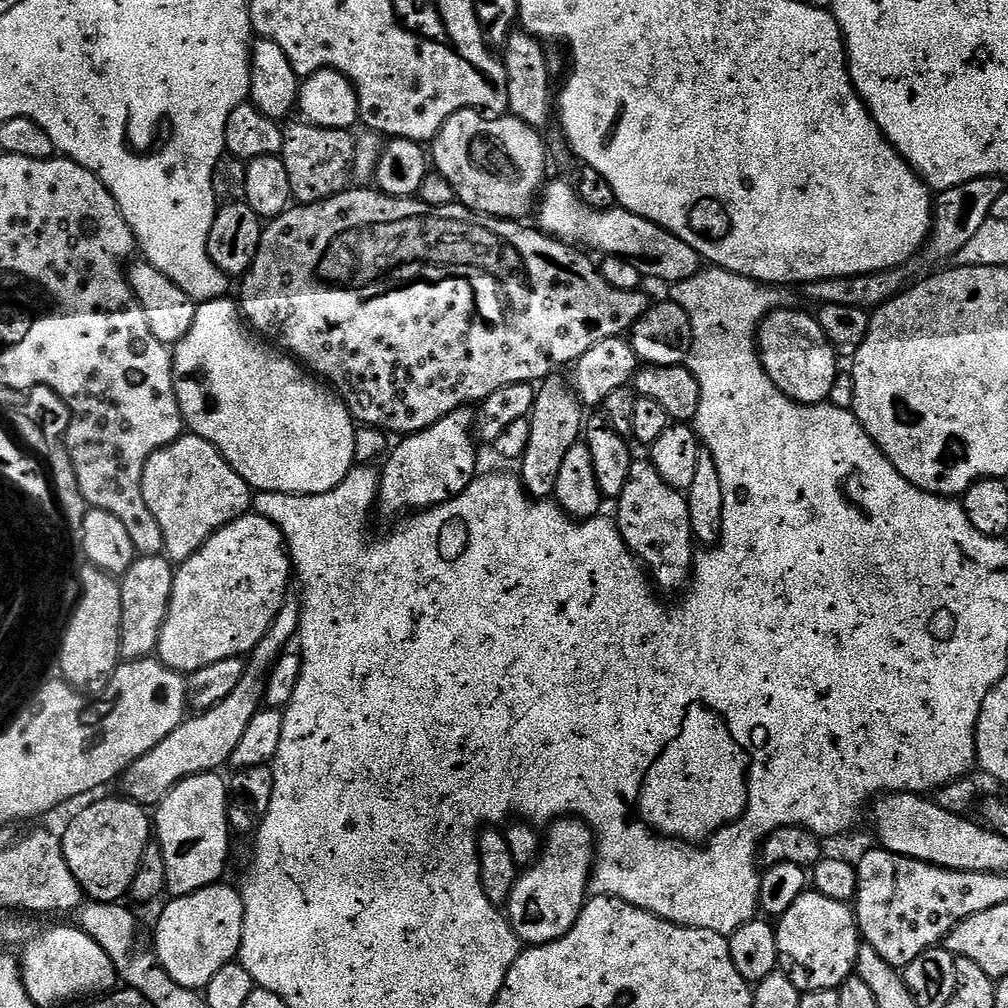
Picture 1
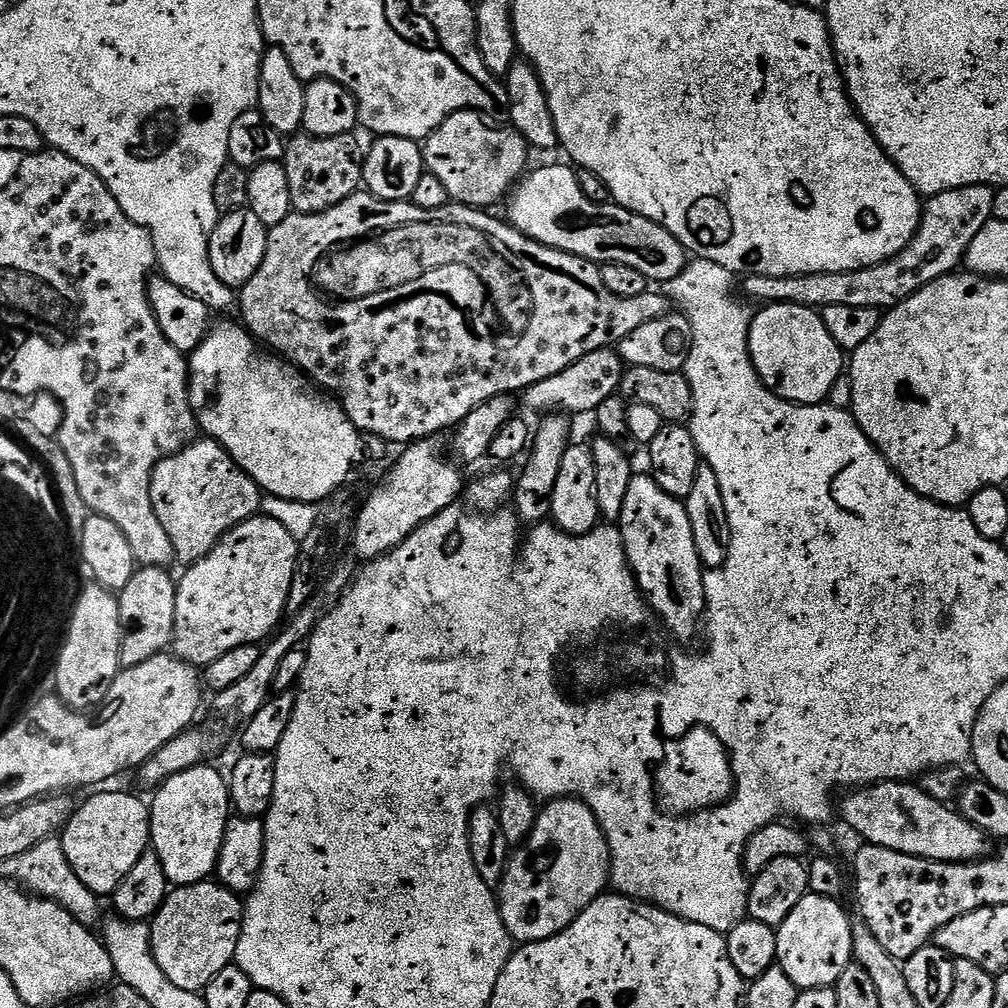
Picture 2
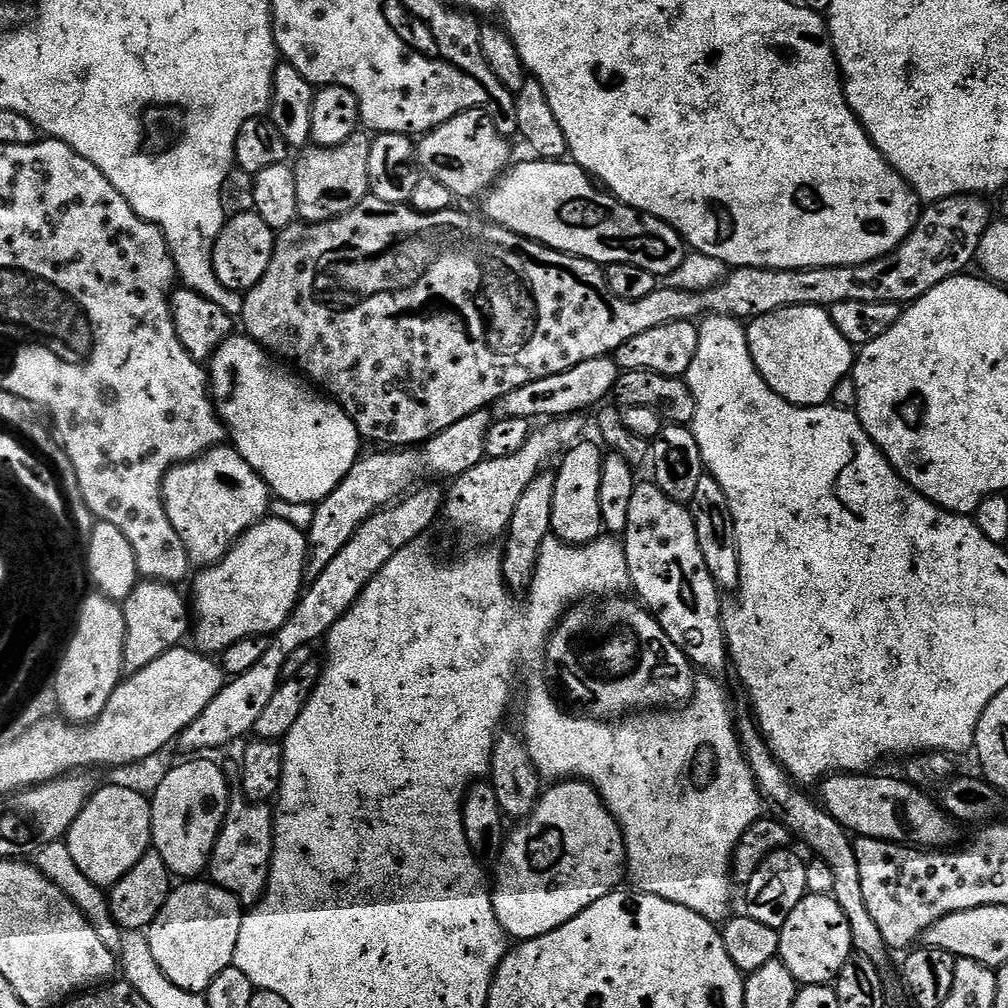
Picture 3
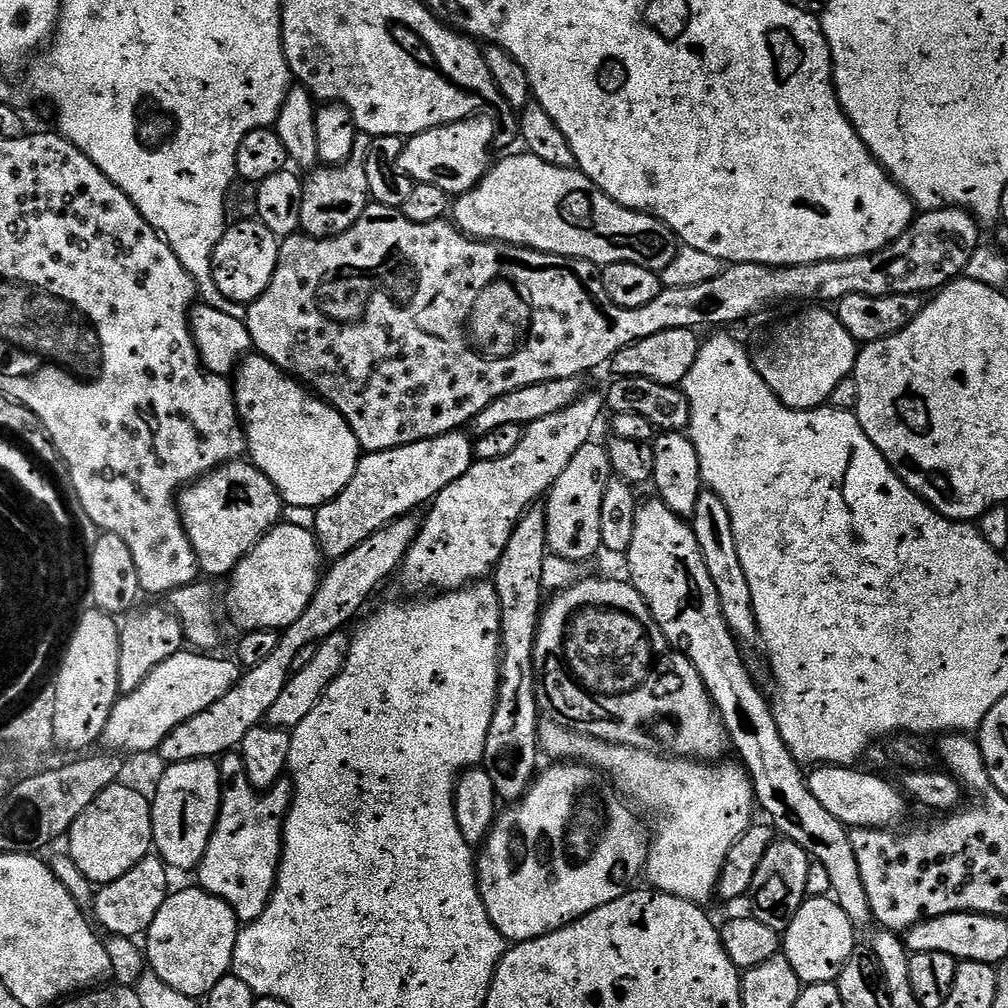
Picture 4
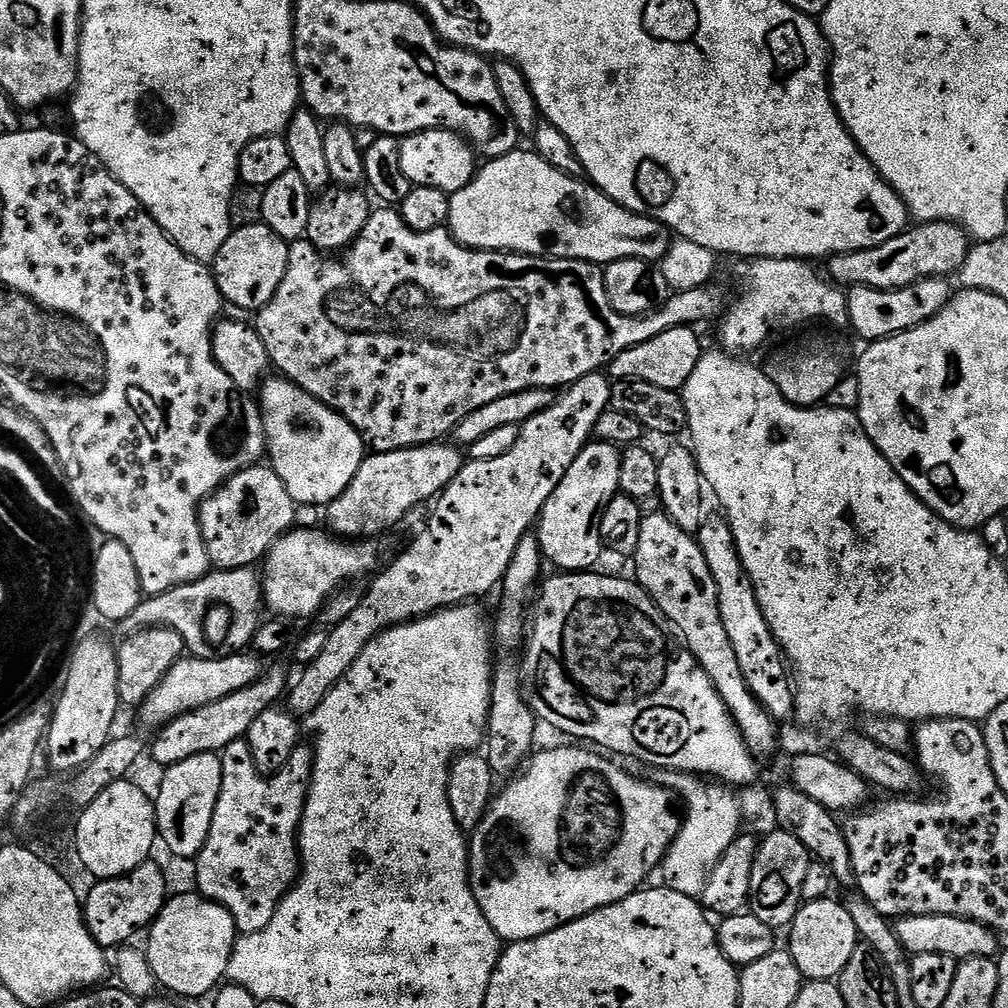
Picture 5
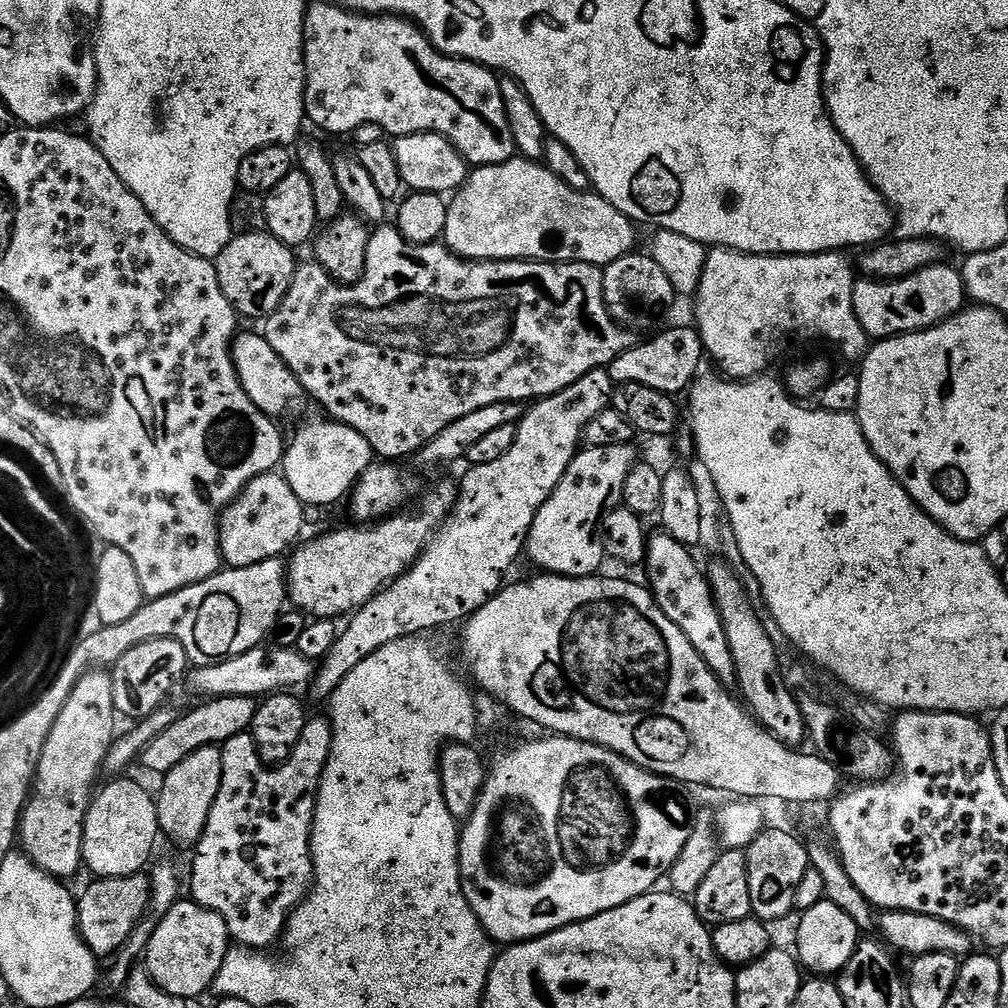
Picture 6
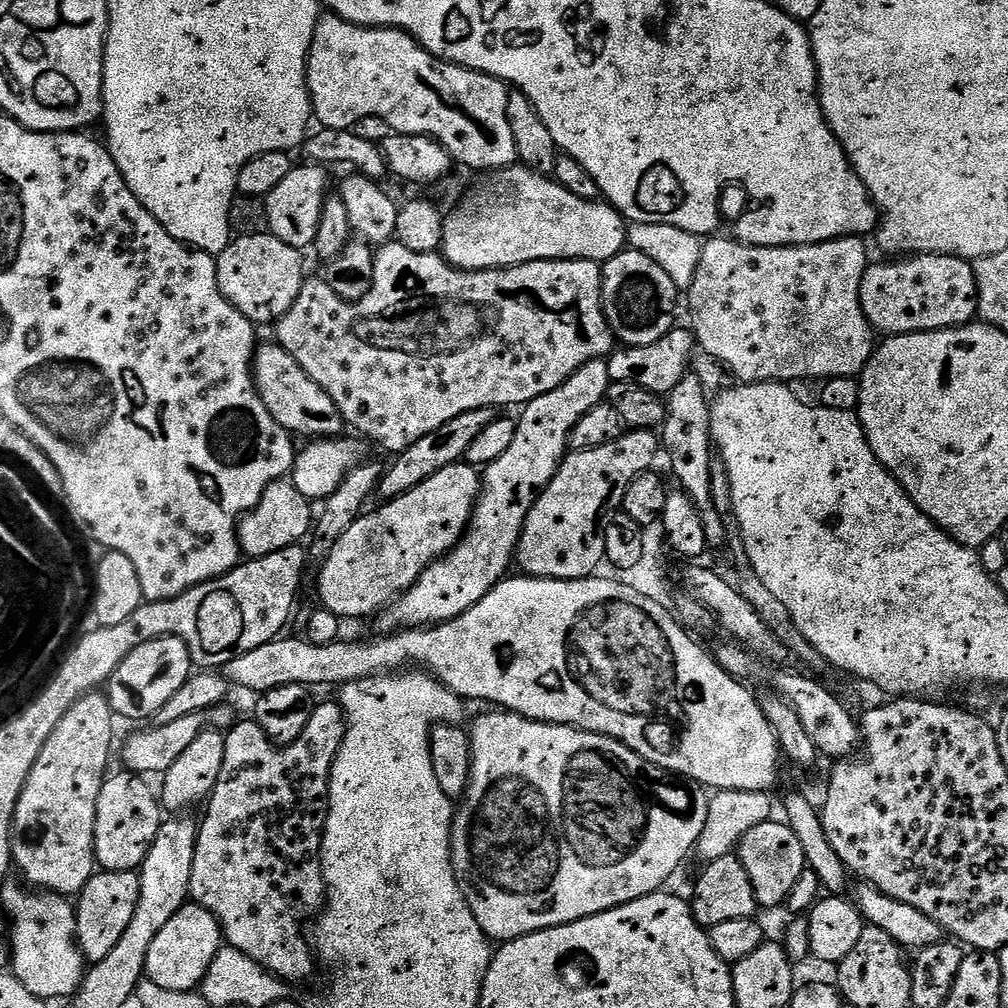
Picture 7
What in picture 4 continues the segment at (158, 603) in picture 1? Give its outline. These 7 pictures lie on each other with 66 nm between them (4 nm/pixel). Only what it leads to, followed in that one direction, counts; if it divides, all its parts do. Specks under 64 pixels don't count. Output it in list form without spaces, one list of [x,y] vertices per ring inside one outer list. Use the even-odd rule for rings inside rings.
[[[136,606],[123,617],[118,646],[118,682],[121,693],[138,690],[138,686],[150,678],[155,668],[162,666],[166,658],[178,654],[185,647],[184,628],[179,618],[175,612],[164,608]]]

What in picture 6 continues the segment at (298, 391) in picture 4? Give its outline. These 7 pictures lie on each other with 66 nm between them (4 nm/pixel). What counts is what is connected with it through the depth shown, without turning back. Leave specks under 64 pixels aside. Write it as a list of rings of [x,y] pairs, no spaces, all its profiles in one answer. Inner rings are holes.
[[[323,418],[317,424],[308,424],[296,432],[296,437],[284,449],[282,475],[287,478],[290,490],[304,504],[327,506],[342,496],[347,497],[369,465],[374,453],[370,442],[345,424],[337,424],[331,418]]]

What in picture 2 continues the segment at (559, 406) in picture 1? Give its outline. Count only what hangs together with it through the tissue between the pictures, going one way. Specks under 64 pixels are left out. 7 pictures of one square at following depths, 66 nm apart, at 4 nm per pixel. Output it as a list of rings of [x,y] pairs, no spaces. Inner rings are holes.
[[[548,414],[543,417],[544,420],[534,428],[534,435],[530,445],[530,451],[527,453],[526,461],[528,465],[521,470],[520,476],[514,480],[514,511],[525,525],[535,526],[541,522],[547,521],[552,515],[552,499],[554,498],[554,482],[558,482],[558,470],[562,467],[562,457],[565,456],[569,444],[573,443],[572,424],[567,415],[564,414]]]

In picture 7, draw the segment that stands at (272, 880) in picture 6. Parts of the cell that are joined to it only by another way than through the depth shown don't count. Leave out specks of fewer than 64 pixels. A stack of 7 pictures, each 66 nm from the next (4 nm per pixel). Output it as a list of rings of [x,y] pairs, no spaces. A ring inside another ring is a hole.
[[[317,703],[312,711],[310,722],[306,722],[306,730],[302,730],[300,737],[293,744],[277,746],[272,739],[262,730],[262,726],[256,724],[255,719],[241,719],[227,729],[224,738],[224,761],[222,762],[222,774],[218,774],[218,782],[214,786],[212,795],[206,801],[208,813],[198,824],[196,833],[196,849],[194,850],[194,866],[190,874],[190,896],[197,904],[201,904],[206,910],[210,910],[220,923],[223,939],[233,948],[237,948],[242,954],[246,954],[255,964],[261,964],[267,972],[279,976],[285,982],[292,980],[304,980],[312,972],[312,956],[308,953],[308,944],[300,933],[300,923],[317,915],[326,903],[326,889],[324,886],[324,871],[320,865],[320,843],[324,837],[324,823],[328,817],[328,783],[332,773],[332,764],[341,746],[344,745],[344,710],[339,703]]]

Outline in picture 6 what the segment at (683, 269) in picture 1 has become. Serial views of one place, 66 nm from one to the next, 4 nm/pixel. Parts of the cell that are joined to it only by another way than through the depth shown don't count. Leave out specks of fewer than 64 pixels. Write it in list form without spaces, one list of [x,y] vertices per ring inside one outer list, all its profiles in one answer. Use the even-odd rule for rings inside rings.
[[[513,158],[501,164],[481,164],[469,171],[464,185],[456,189],[454,195],[448,200],[446,230],[442,240],[456,255],[463,256],[466,260],[539,260],[541,262],[555,262],[558,264],[579,262],[593,266],[607,266],[614,263],[618,258],[629,255],[635,249],[632,247],[636,244],[636,228],[637,225],[633,221],[622,215],[609,200],[605,200],[603,196],[595,191],[579,192],[574,190],[570,186],[566,186],[566,182],[559,180],[543,163],[523,158]]]

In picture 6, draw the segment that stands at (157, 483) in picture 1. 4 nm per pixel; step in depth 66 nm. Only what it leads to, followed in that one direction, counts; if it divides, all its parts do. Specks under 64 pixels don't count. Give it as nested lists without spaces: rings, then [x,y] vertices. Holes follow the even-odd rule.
[[[273,470],[254,478],[220,514],[221,561],[227,567],[241,568],[283,557],[283,552],[287,553],[301,539],[300,531],[305,531],[304,507],[294,490],[290,490],[287,478],[279,471]]]

